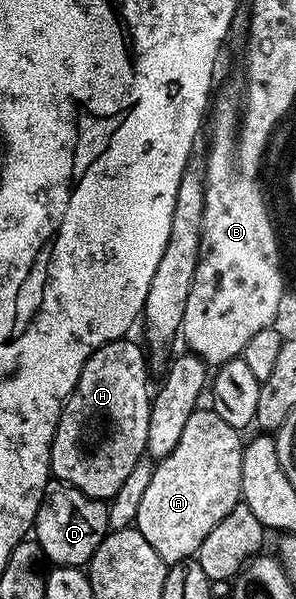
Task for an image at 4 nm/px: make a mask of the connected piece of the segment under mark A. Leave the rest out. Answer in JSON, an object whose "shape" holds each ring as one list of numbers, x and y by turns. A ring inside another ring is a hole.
{"shape":[[198,408,187,420,179,444,156,463,135,528,166,564,194,557,207,532,241,502,242,449,242,431,231,428,212,408]]}

